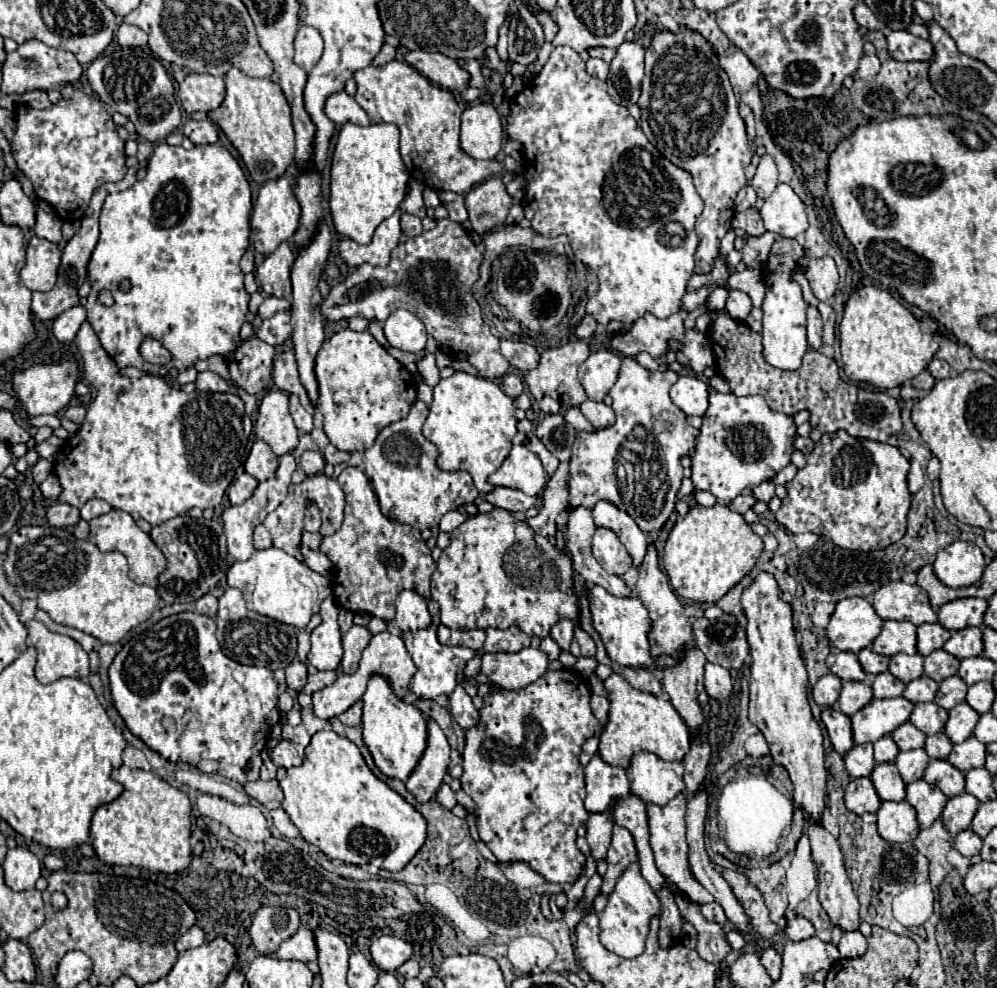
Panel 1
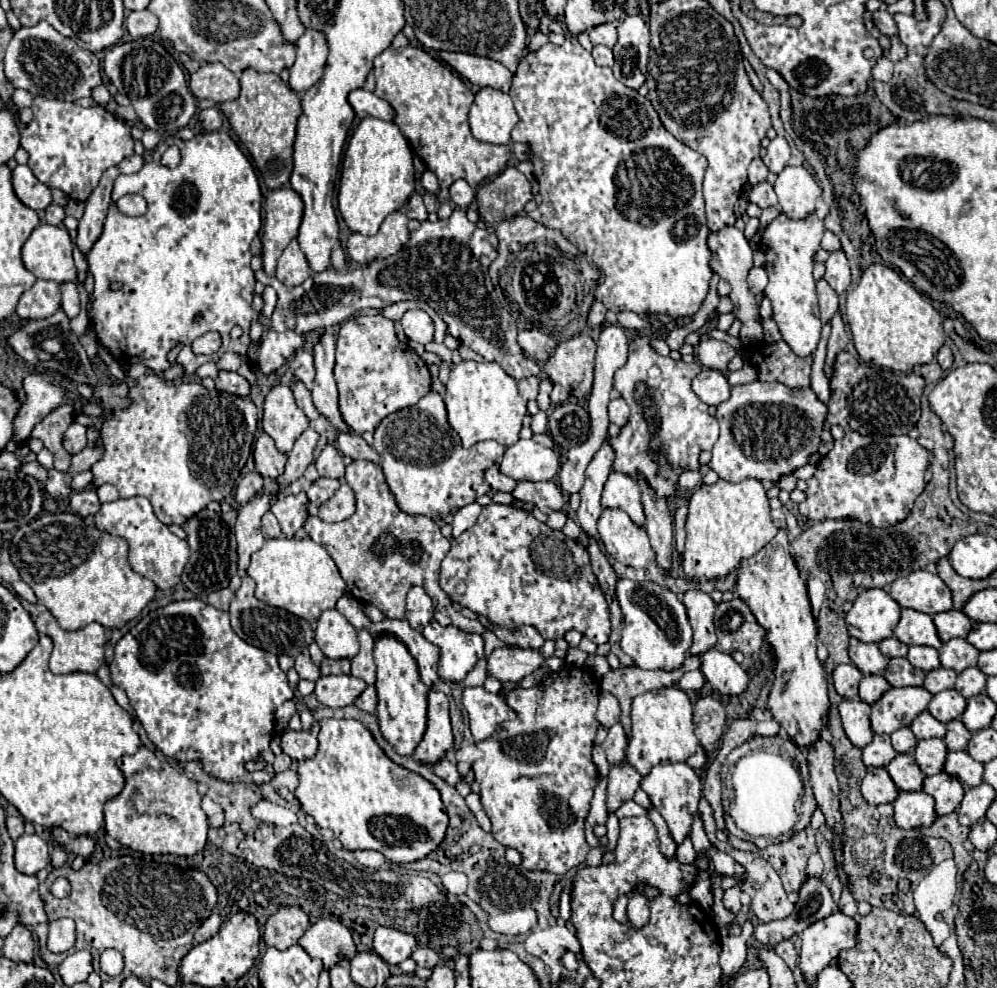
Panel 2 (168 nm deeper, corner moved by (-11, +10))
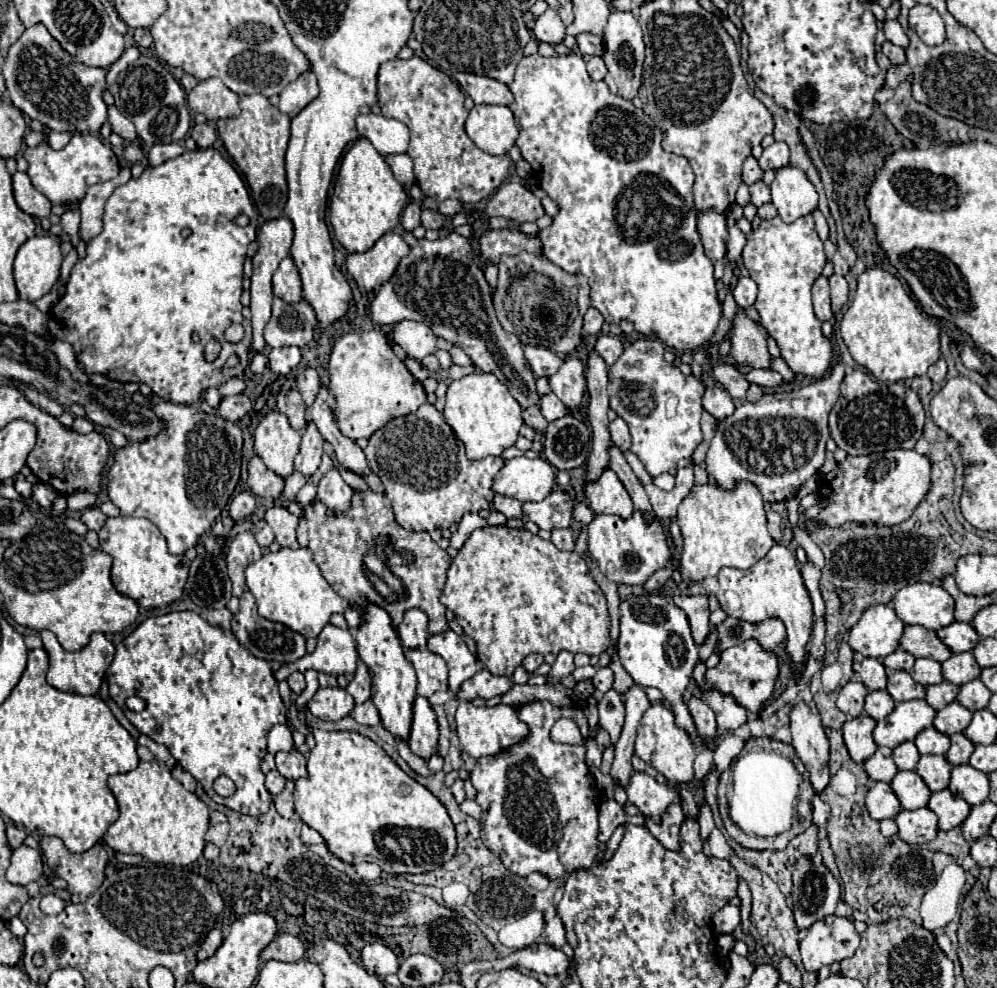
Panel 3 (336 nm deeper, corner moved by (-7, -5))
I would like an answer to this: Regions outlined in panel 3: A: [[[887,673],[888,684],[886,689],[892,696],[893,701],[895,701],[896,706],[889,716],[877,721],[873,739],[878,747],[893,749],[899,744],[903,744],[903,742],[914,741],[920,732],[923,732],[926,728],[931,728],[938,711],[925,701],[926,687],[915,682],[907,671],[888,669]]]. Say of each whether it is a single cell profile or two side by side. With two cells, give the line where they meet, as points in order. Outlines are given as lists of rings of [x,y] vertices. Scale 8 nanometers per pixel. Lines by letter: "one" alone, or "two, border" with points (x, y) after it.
A: two, border (924, 699), (908, 699), (896, 703)

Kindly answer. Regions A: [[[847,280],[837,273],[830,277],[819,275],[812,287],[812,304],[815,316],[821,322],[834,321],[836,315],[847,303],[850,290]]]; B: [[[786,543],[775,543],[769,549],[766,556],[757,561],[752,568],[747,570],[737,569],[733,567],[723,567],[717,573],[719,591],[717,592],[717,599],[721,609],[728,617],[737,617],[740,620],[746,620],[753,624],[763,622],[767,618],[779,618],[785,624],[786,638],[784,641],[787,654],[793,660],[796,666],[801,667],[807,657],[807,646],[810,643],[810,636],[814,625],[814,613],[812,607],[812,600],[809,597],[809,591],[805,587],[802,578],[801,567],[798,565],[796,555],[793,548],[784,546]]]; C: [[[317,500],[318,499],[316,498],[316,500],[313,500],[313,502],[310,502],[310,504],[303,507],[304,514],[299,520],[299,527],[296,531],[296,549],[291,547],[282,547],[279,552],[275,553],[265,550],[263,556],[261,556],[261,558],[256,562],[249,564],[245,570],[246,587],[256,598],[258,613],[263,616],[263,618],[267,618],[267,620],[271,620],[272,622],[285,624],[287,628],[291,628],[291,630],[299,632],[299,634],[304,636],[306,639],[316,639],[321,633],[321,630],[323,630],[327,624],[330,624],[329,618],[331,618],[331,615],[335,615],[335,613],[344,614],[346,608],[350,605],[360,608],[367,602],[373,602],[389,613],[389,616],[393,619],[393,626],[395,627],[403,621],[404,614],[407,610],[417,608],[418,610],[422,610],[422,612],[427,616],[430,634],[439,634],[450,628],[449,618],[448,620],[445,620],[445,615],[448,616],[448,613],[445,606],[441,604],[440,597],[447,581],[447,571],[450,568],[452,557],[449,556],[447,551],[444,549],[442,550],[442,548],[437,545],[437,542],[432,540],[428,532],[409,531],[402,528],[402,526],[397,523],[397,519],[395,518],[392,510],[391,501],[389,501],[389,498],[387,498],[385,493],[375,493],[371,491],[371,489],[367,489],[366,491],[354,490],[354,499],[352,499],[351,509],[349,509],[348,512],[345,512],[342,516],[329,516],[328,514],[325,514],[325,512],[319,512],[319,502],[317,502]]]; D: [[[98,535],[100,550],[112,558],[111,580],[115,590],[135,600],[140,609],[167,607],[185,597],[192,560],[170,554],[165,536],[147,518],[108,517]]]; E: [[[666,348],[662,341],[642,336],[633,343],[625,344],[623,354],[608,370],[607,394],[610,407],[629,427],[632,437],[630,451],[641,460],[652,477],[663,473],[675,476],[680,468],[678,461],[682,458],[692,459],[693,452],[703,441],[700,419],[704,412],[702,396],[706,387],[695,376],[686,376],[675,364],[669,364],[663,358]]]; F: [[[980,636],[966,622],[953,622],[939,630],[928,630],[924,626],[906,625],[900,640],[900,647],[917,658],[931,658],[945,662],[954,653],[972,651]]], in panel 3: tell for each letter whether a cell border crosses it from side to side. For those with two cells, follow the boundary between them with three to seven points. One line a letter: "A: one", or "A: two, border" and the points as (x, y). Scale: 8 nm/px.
A: two, border (829, 277), (830, 308), (834, 313)
B: one
C: two, border (297, 546), (305, 546), (310, 550), (314, 563), (322, 577), (350, 604)
D: one
E: one
F: two, border (936, 630), (936, 635), (954, 652)

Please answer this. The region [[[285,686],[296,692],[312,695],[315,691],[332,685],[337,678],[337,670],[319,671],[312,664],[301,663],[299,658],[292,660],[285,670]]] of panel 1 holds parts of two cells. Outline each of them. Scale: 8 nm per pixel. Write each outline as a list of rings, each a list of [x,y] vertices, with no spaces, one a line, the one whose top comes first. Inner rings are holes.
[[[299,658],[292,660],[285,670],[285,686],[300,692],[307,683],[307,664],[301,663]]]
[[[307,663],[307,683],[305,683],[303,693],[312,695],[315,691],[324,689],[328,685],[332,685],[337,678],[337,670],[319,671],[312,664]]]

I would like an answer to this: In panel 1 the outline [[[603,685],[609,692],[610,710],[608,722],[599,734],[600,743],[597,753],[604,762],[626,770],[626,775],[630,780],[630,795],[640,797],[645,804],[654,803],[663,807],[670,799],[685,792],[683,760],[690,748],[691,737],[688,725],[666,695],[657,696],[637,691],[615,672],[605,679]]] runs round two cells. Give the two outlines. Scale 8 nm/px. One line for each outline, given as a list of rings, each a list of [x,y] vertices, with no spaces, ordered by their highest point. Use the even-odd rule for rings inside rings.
[[[615,672],[605,679],[603,685],[609,692],[610,710],[608,722],[599,734],[597,753],[604,762],[627,770],[633,756],[640,752],[654,753],[666,762],[683,762],[690,748],[691,732],[666,695],[637,691]]]
[[[640,752],[633,756],[626,770],[630,795],[640,797],[645,804],[663,807],[670,799],[685,792],[684,772],[684,762],[666,762],[654,753]]]

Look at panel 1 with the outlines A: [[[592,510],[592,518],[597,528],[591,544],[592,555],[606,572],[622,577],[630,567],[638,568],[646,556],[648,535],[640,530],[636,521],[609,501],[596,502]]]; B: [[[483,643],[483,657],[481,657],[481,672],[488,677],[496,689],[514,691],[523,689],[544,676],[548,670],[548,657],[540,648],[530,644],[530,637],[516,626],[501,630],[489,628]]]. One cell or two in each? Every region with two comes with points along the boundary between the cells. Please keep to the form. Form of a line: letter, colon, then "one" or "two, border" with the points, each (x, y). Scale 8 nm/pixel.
A: two, border (597, 527), (606, 526), (617, 536), (631, 557), (633, 565)
B: two, border (530, 646), (515, 652), (498, 651), (485, 653)

